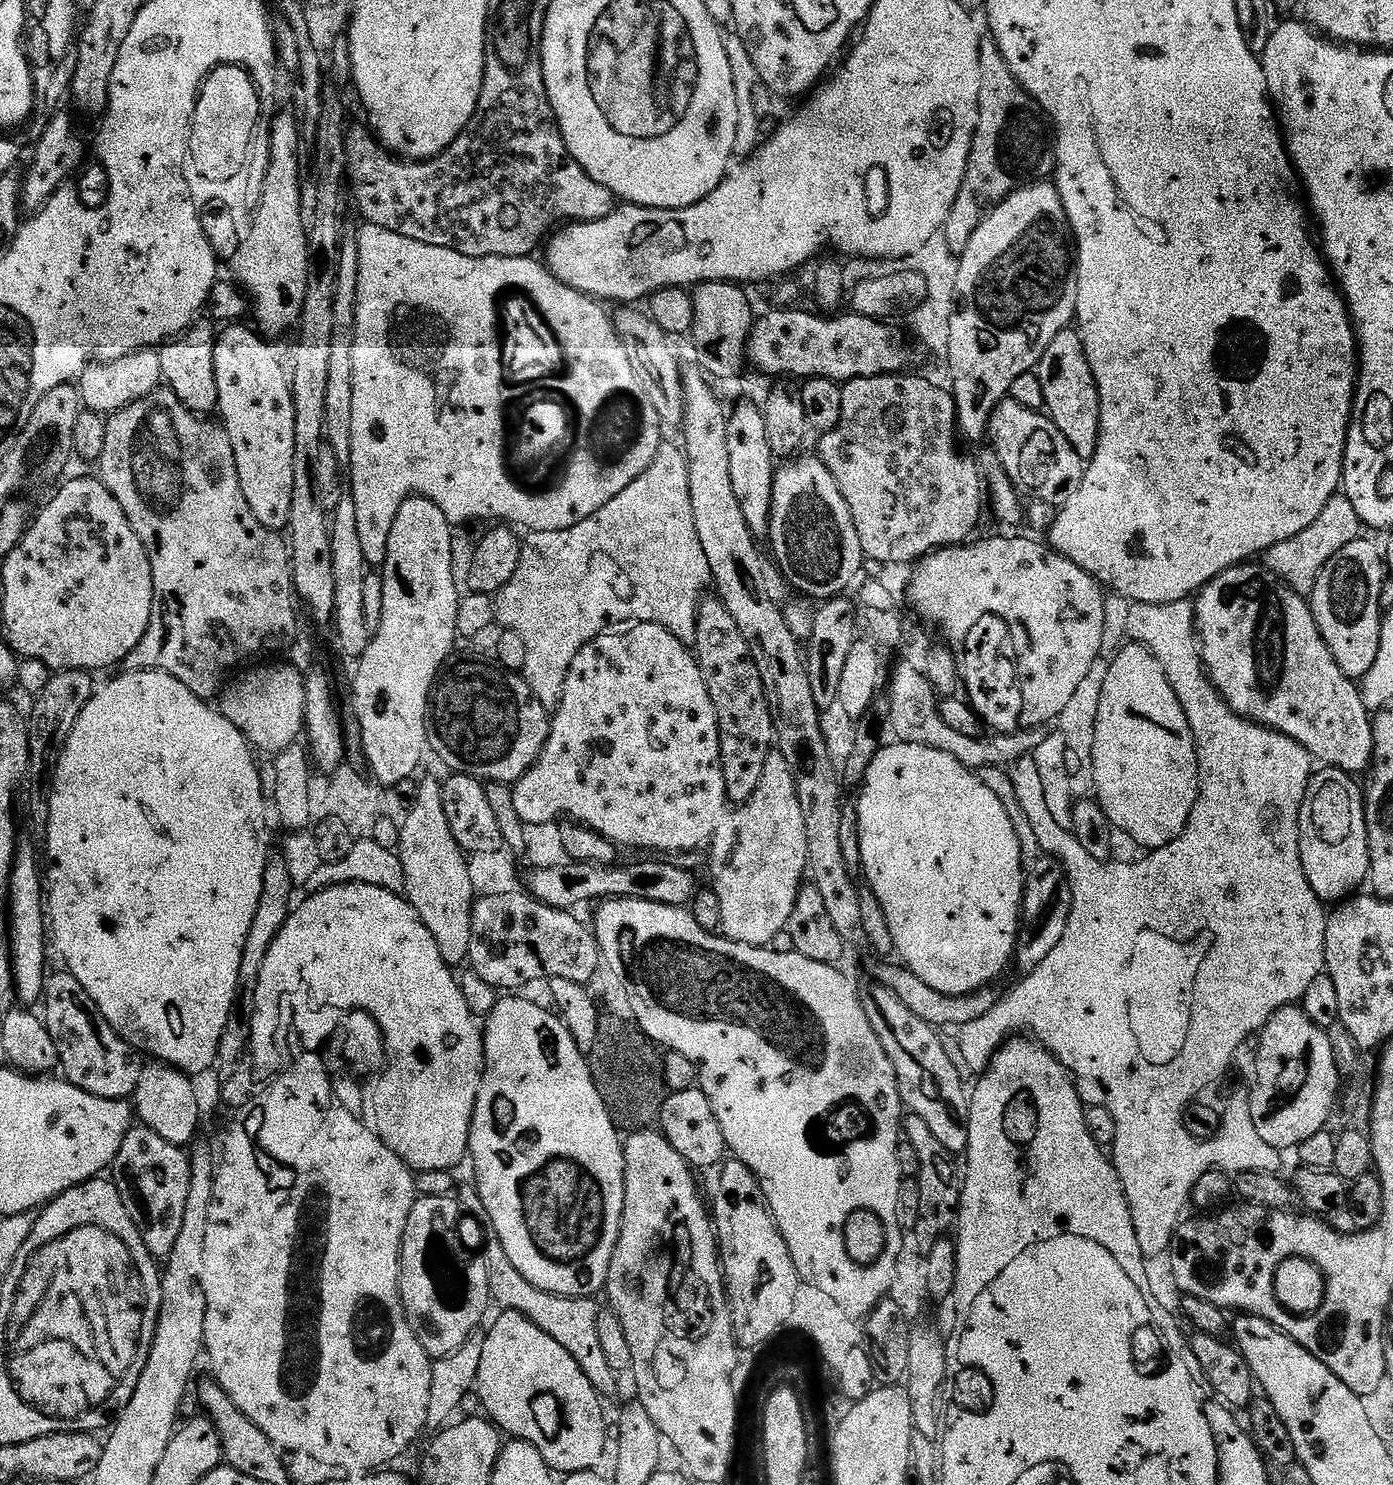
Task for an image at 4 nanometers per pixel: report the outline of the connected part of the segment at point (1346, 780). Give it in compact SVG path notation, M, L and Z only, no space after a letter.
M1324 766L1313 771L1300 811L1302 866L1314 894L1325 902L1343 902L1359 893L1370 870L1364 793L1361 785L1352 780L1355 779L1340 768Z

